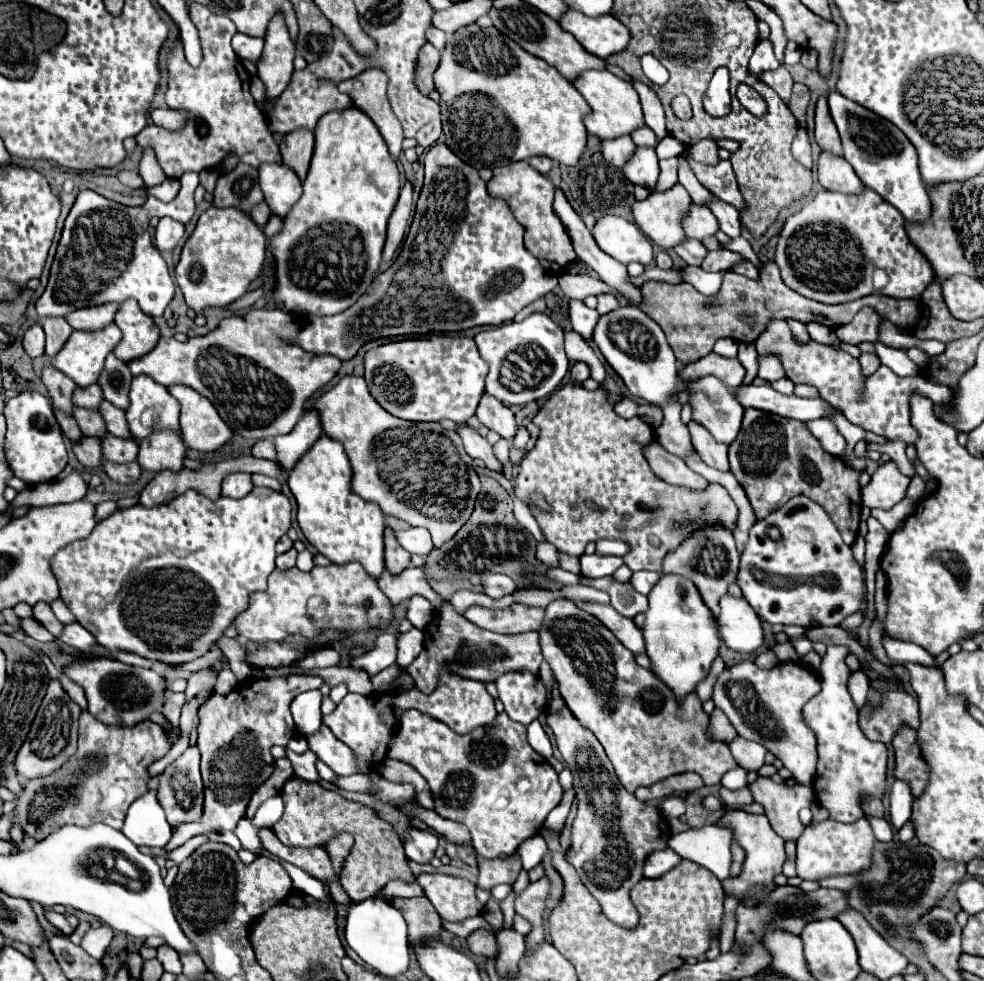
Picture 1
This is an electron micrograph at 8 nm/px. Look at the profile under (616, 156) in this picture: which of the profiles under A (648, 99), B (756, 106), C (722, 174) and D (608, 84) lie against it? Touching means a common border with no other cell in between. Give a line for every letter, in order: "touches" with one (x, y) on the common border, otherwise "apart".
A: apart
B: apart
C: apart
D: touches (615, 137)

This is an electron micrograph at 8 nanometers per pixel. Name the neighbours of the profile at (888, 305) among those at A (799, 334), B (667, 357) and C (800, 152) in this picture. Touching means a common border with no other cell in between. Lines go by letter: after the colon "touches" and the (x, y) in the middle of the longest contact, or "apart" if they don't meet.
A: touches (797, 320)
B: touches (663, 333)
C: apart

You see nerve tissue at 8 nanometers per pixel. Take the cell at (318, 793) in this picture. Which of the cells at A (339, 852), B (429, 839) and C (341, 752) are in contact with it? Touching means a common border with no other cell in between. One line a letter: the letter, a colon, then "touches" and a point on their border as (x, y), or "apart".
A: touches (350, 849)
B: touches (404, 850)
C: apart

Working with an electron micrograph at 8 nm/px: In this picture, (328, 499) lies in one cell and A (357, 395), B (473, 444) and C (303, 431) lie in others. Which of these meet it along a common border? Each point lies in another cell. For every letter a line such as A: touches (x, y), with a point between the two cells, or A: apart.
A: touches (351, 475)
B: apart
C: touches (305, 453)

